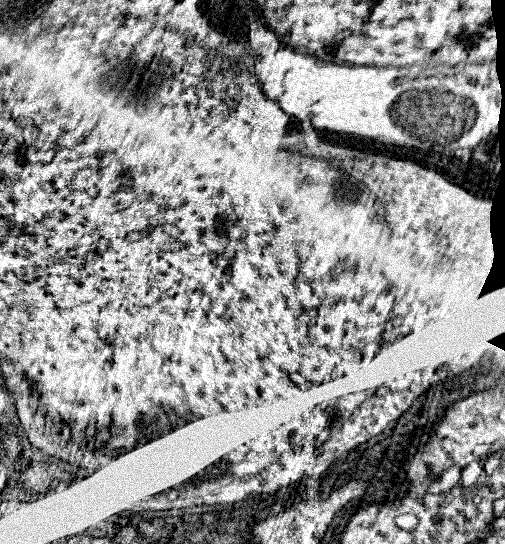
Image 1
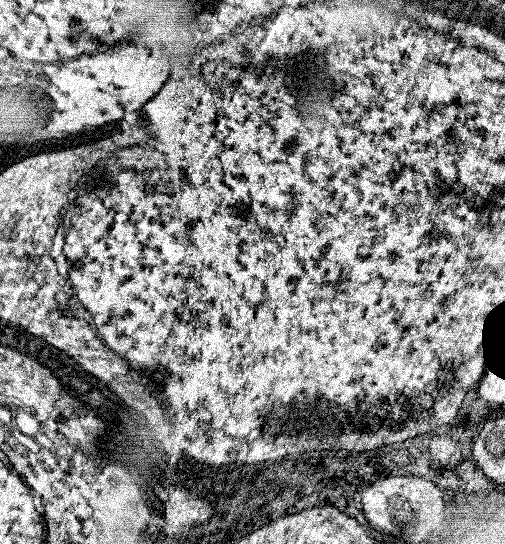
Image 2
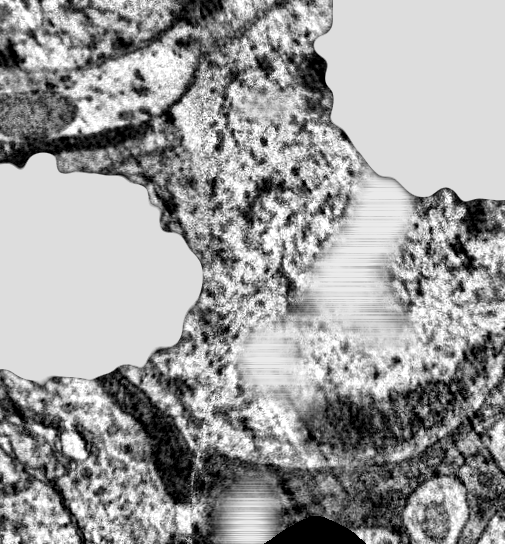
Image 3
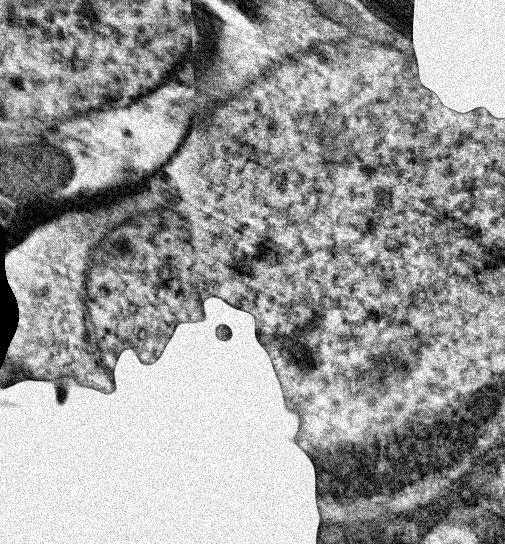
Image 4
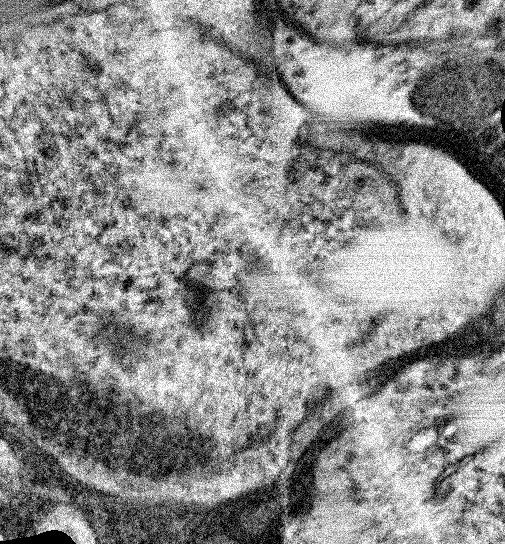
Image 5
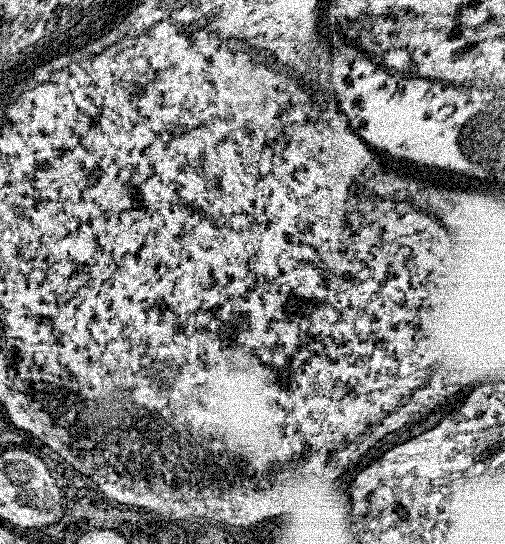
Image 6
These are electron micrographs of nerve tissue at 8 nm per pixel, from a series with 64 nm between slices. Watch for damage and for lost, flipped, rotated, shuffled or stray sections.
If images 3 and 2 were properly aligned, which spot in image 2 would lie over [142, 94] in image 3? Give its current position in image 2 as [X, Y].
[117, 89]

